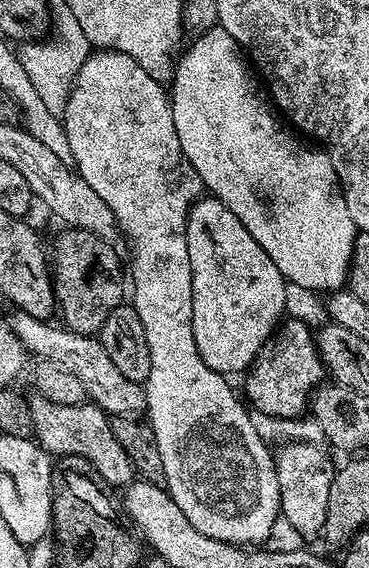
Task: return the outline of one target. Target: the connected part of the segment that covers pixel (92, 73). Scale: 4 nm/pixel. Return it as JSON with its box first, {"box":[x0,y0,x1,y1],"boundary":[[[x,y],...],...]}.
{"box":[61,49,280,545],"boundary":[[[102,49],[92,52],[84,61],[75,77],[75,84],[69,93],[69,101],[65,105],[61,116],[65,137],[68,138],[72,149],[74,166],[77,174],[83,178],[95,193],[113,211],[120,232],[131,242],[131,285],[129,281],[129,303],[134,307],[137,317],[141,321],[141,329],[145,329],[145,345],[149,345],[149,377],[145,384],[145,398],[147,400],[146,418],[151,424],[157,453],[161,453],[161,465],[165,469],[166,491],[173,497],[177,509],[189,517],[189,525],[197,529],[197,533],[205,533],[205,537],[213,537],[222,543],[236,545],[263,545],[271,535],[275,522],[280,522],[279,509],[279,482],[275,472],[275,455],[264,439],[258,435],[254,428],[252,412],[245,406],[244,400],[235,396],[235,391],[230,387],[228,376],[220,375],[218,371],[209,369],[205,361],[201,361],[201,353],[197,353],[197,343],[193,341],[193,269],[189,269],[189,245],[185,245],[185,225],[187,214],[196,199],[204,194],[205,188],[197,169],[189,165],[185,153],[181,149],[181,141],[177,141],[177,128],[173,125],[173,109],[168,92],[160,80],[153,78],[137,61],[120,51],[105,51]]]}

